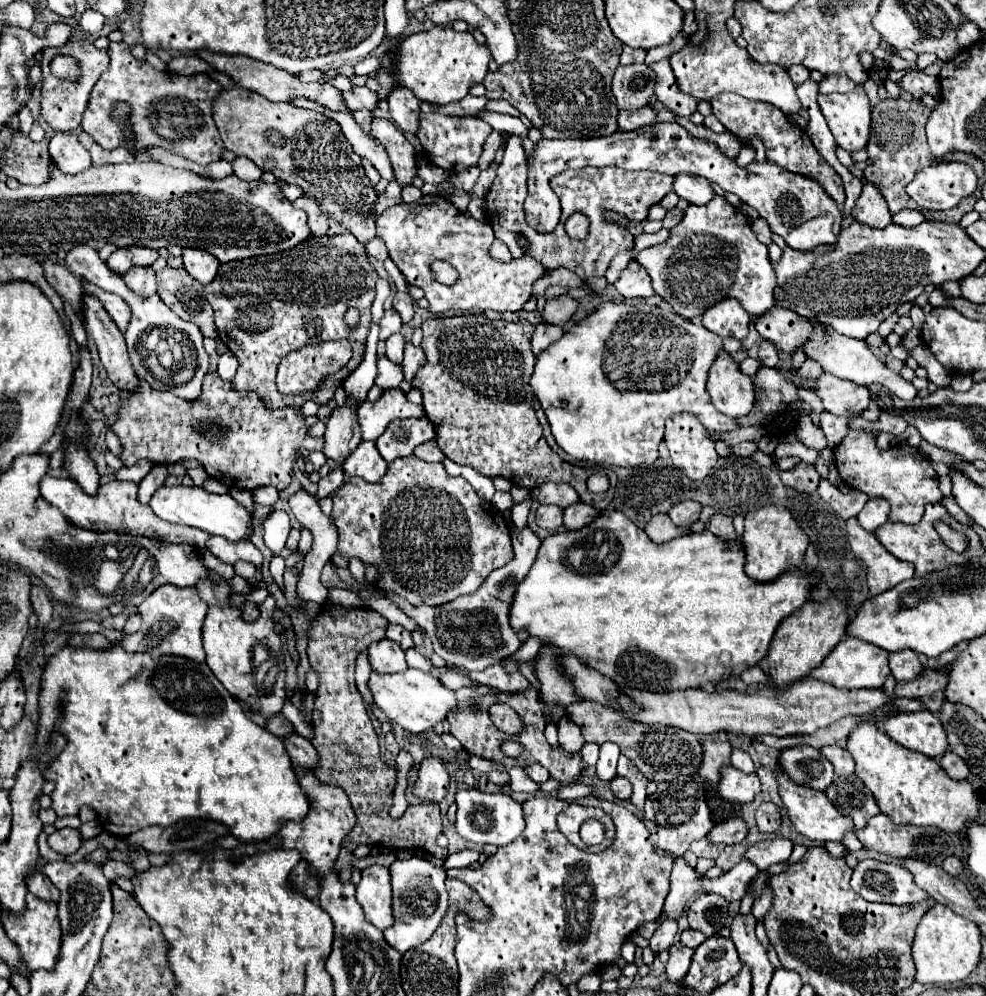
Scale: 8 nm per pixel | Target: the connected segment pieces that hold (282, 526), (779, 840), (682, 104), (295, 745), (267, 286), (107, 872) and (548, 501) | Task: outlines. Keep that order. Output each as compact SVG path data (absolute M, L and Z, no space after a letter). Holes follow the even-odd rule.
M273 511L265 521L263 521L263 537L265 537L265 547L273 553L279 555L285 547L287 535L291 531L289 517L285 511Z
M773 837L773 839L765 839L765 841L749 847L745 853L745 859L749 859L761 871L765 871L771 865L785 863L789 859L791 851L793 851L793 841L789 841L785 837Z
M661 59L661 61L653 63L651 67L657 73L657 99L667 109L671 109L675 115L689 117L691 113L695 113L697 101L693 101L693 97L689 97L689 93L683 93L679 89L669 61Z
M289 733L287 737L283 737L283 745L285 745L285 751L293 765L301 765L301 767L309 767L309 769L313 769L317 765L317 753L313 751L313 745L309 739L305 739L297 733Z
M351 233L323 237L313 235L275 255L221 263L217 277L205 285L205 299L215 311L219 339L239 359L233 387L237 391L257 391L273 409L303 405L307 399L313 399L319 405L333 399L335 389L363 359L365 337L371 323L371 303L375 299L375 281L375 267L367 259L365 247ZM349 307L359 307L361 311L361 323L357 327L359 335L355 337L349 337L343 323L343 315ZM333 339L349 339L353 343L353 357L341 371L327 375L315 393L283 395L277 391L277 365L287 353L307 343Z
M105 861L105 863L103 863L103 875L105 875L109 881L113 881L117 875L133 877L135 871L133 871L127 863L123 863L123 861Z
M543 483L533 487L531 491L533 499L537 499L543 505L559 505L559 507L567 507L579 501L577 491L567 485L567 483Z

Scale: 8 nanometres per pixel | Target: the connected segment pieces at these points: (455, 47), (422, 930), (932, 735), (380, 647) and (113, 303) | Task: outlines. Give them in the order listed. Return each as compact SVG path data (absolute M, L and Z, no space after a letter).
M433 27L429 31L413 33L399 43L397 51L399 57L395 73L389 75L385 69L377 71L377 77L381 81L379 93L389 93L395 85L405 85L415 93L419 101L429 101L435 105L461 101L473 85L483 83L489 71L487 65L493 59L491 49L477 43L469 31L457 33L451 27Z
M409 857L399 859L391 867L391 887L393 887L393 927L383 931L383 939L389 947L405 953L431 939L435 929L441 925L447 913L447 889L445 889L445 869L435 867L431 861Z
M927 709L895 713L883 721L883 731L899 745L933 759L939 759L949 749L939 717Z
M381 639L369 645L369 663L379 673L401 673L407 671L405 651L399 643Z
M87 283L85 287L107 307L107 313L111 315L111 319L115 321L115 325L125 333L127 331L127 325L129 325L129 317L131 317L129 305L121 297L111 295L111 293L105 293L105 291L101 291L99 287L95 287L91 283Z

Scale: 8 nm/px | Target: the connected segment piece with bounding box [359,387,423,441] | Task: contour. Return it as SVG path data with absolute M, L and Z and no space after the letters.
M399 387L385 389L375 403L359 405L359 423L365 441L375 441L391 421L407 417L423 417L423 407L409 403L405 391Z

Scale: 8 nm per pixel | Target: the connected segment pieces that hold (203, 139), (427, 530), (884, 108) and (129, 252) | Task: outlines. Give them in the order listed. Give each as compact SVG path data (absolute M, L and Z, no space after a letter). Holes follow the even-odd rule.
M111 43L109 57L111 63L93 87L81 129L85 129L103 149L125 147L127 133L131 133L131 145L135 149L161 147L199 165L221 159L225 145L221 143L211 117L213 101L223 89L217 81L209 75L185 77L177 73L171 75L169 71L155 71L147 61L135 59L125 43ZM117 103L129 105L129 115L123 121L113 119L113 107Z
M415 455L395 459L379 483L365 483L349 477L333 495L333 523L339 533L337 553L331 557L339 569L349 567L351 559L361 559L365 565L375 565L379 577L375 587L383 593L395 593L411 605L443 605L459 595L473 593L485 577L513 559L511 537L507 523L493 503L477 497L469 481L451 477L443 463L427 463Z
M887 99L873 109L871 139L867 143L867 153L873 159L873 165L867 167L863 173L867 181L879 187L893 215L899 213L901 209L915 209L915 203L909 199L909 195L905 195L905 185L921 167L929 163L925 143L925 121L929 113L931 111L923 107L919 101L903 99Z
M121 247L117 249L107 261L113 271L129 271L129 267L141 263L141 265L151 265L159 257L157 249L147 249L147 247Z

